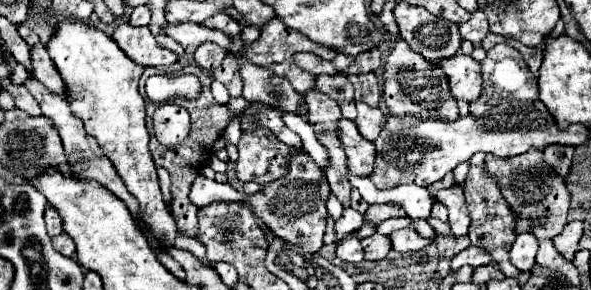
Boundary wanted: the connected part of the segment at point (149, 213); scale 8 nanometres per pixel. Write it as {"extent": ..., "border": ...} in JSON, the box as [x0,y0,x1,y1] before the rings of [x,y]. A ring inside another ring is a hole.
{"extent":[45,18,177,248],"border":[[[71,18],[61,20],[55,26],[53,36],[45,48],[67,86],[67,102],[71,106],[71,112],[81,118],[87,134],[97,140],[103,154],[113,162],[127,190],[137,198],[137,222],[145,232],[155,236],[161,248],[173,246],[177,238],[177,226],[159,190],[159,178],[155,174],[155,164],[149,152],[145,102],[139,94],[139,78],[143,74],[143,66],[127,58],[105,32]]]}

